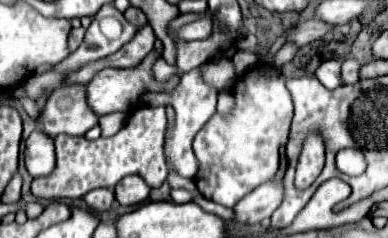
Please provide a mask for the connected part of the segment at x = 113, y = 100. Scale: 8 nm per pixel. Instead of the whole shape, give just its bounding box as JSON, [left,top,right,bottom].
[86,50,162,116]

